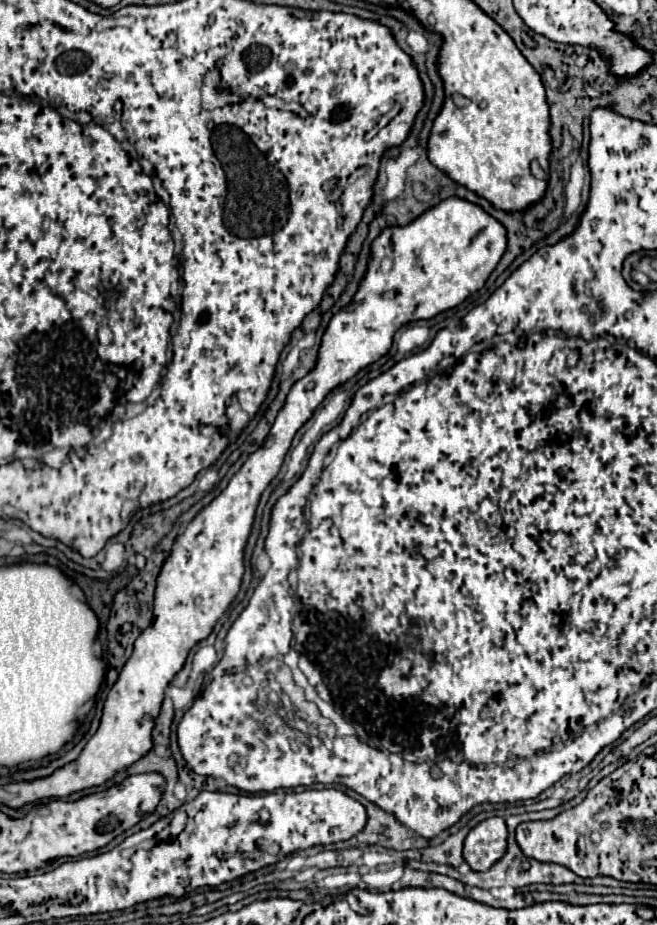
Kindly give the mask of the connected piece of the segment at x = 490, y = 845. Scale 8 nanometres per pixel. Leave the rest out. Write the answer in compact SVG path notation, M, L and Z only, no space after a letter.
M487 818L481 824L475 826L475 834L467 834L465 838L465 848L463 848L463 856L467 860L467 864L471 866L471 870L483 872L489 870L499 858L503 858L503 854L507 852L507 824L503 818Z

